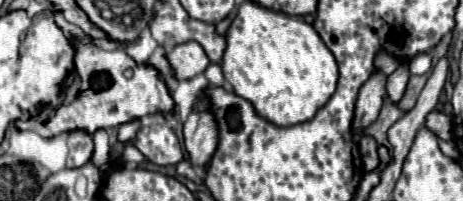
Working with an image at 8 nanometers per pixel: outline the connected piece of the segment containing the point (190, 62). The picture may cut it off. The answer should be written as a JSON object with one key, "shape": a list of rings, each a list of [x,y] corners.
{"shape":[[[187,41],[187,43],[175,45],[173,51],[167,53],[167,59],[179,81],[191,79],[191,77],[203,73],[209,65],[209,57],[205,55],[203,47],[197,41]]]}

